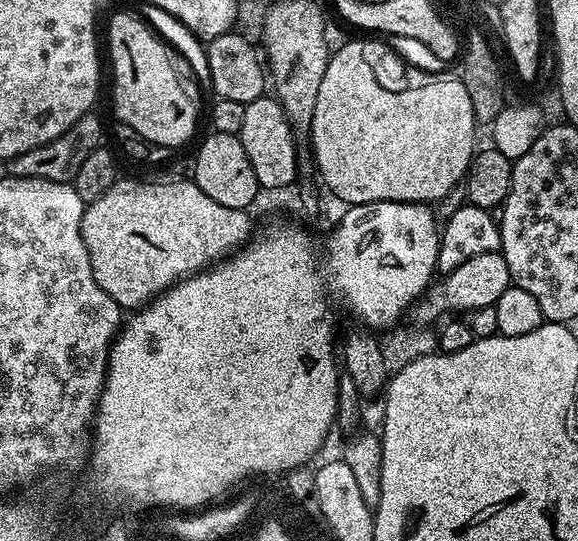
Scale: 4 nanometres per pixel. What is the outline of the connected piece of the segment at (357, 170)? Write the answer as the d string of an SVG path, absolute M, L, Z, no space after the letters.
M354 38L329 57L316 97L309 146L313 149L317 175L325 191L327 188L336 199L343 200L343 205L408 202L430 206L433 200L444 199L457 184L459 187L463 183L476 151L474 128L472 101L461 79L406 92L406 96L390 96L390 92L382 92L382 88L374 84L370 72L366 72L362 52L358 52L358 38Z

